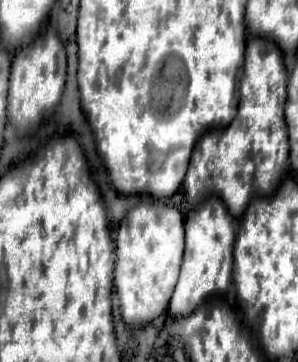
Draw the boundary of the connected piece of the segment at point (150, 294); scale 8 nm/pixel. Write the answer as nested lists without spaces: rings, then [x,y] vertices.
[[[139,204],[127,212],[117,230],[115,242],[115,292],[119,298],[121,318],[127,326],[147,326],[167,310],[179,278],[185,246],[183,214],[171,206]]]

